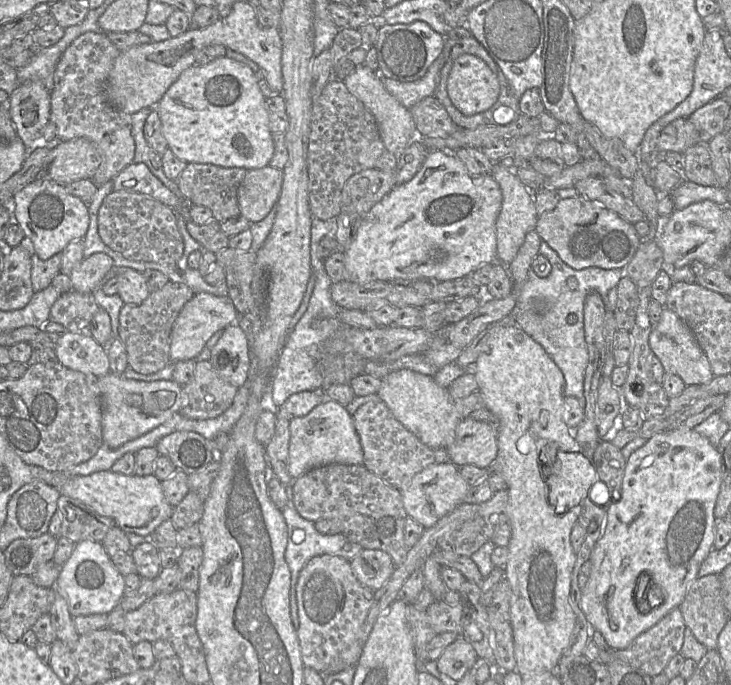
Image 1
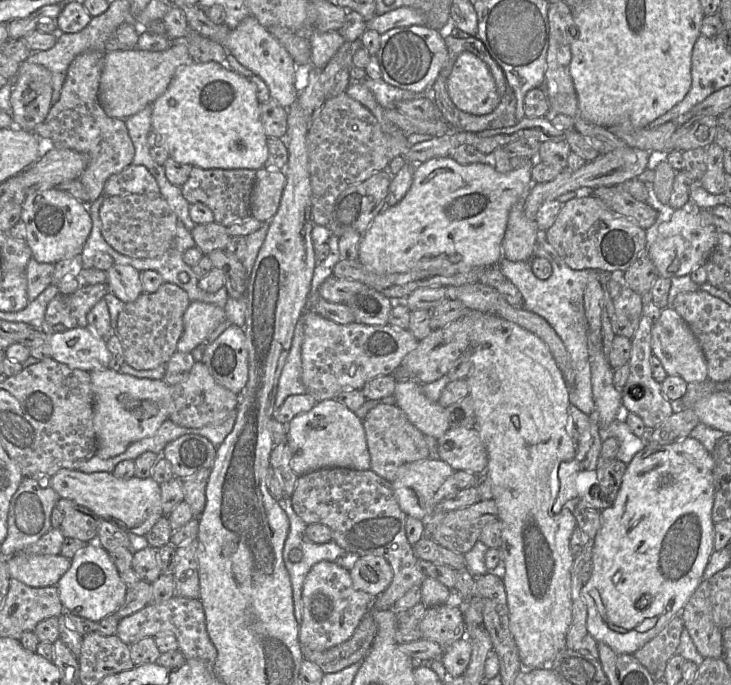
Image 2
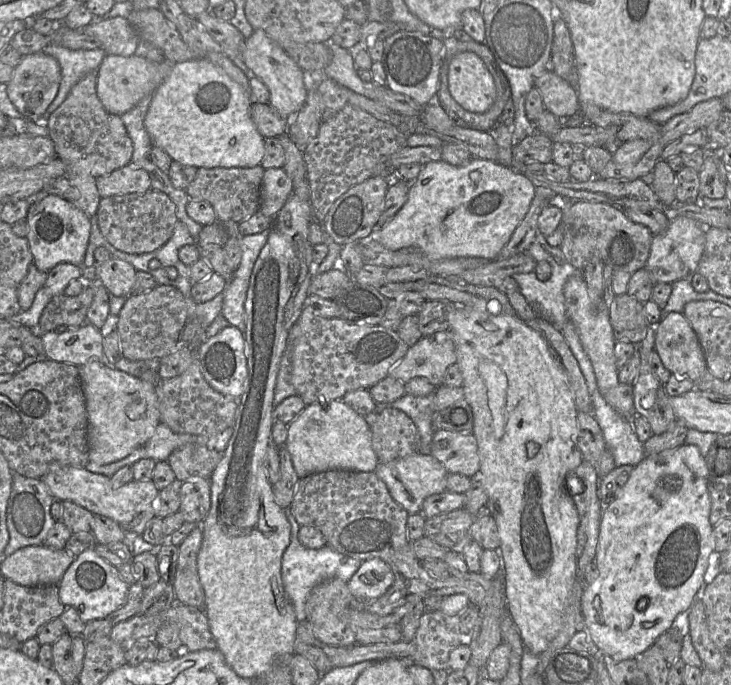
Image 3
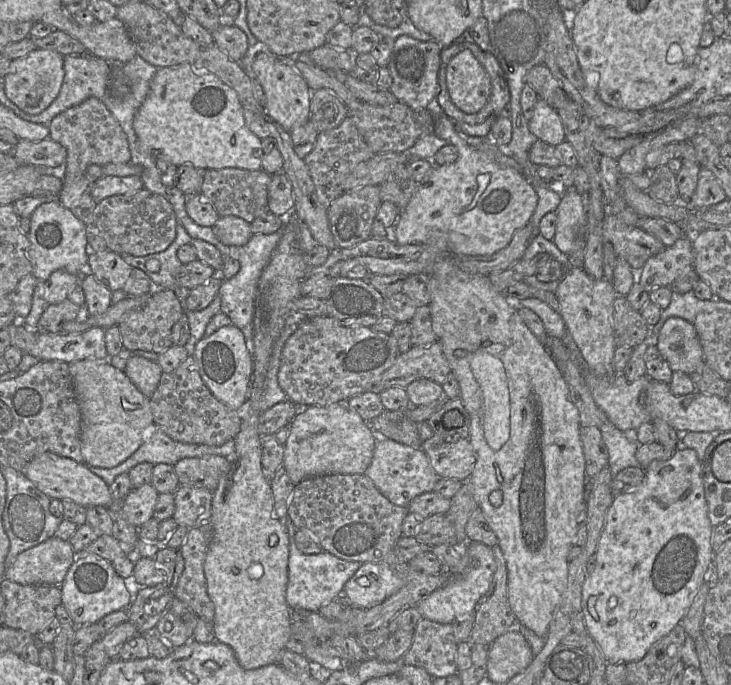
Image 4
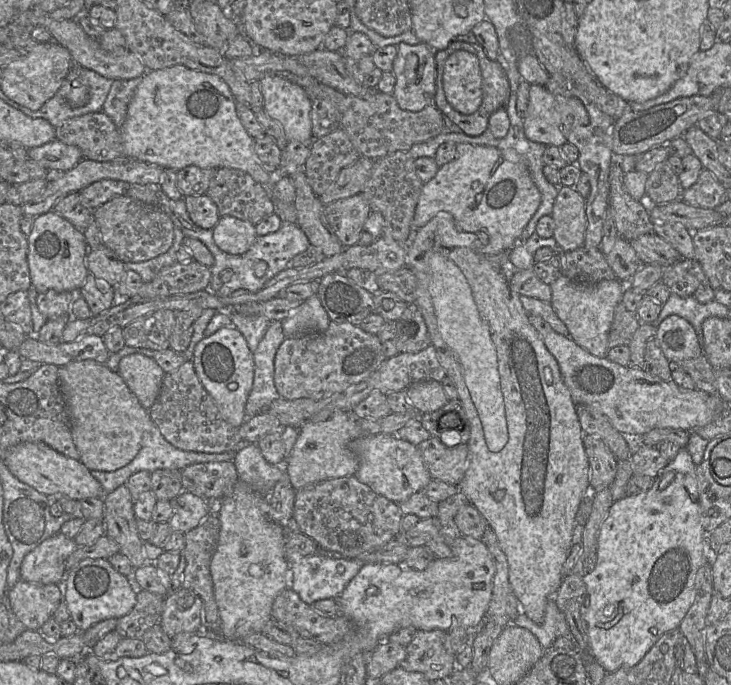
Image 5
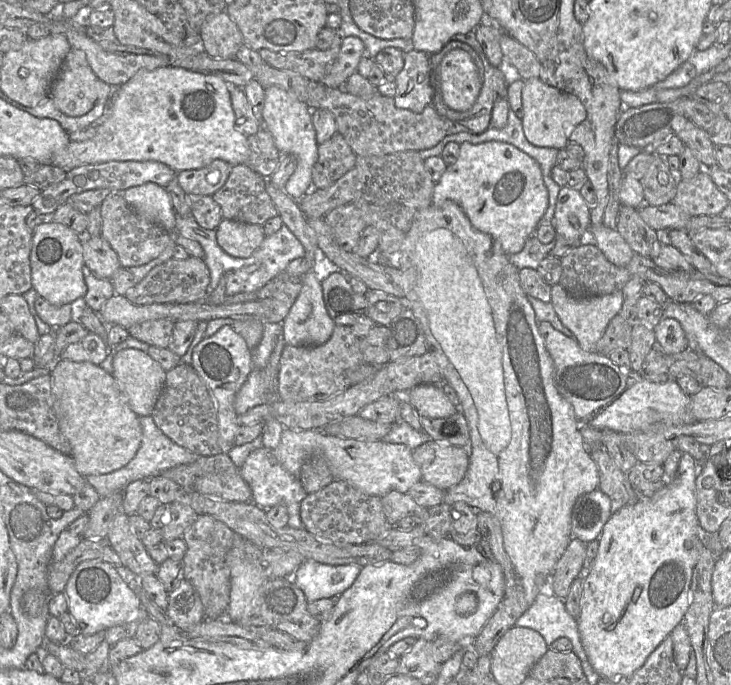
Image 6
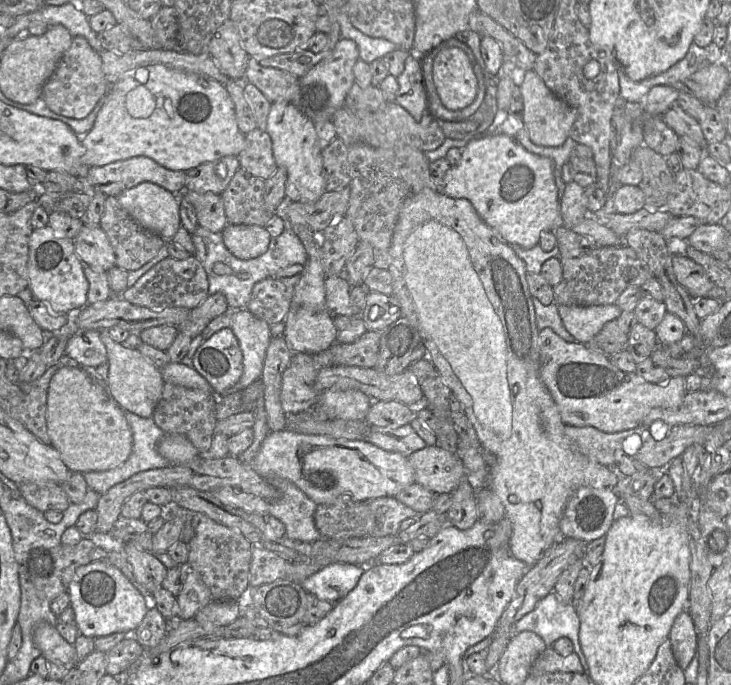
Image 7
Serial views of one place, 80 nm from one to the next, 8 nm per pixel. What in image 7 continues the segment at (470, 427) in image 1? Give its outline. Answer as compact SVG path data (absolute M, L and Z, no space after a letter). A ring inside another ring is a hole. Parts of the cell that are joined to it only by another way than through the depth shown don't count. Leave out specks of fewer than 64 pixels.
M439 445L413 452L408 461L414 469L415 483L435 495L451 493L466 475L460 456Z

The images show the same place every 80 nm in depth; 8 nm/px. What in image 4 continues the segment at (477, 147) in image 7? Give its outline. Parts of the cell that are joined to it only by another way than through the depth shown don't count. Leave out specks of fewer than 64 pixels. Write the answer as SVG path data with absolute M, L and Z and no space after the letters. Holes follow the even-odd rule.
M436 105L434 135L454 145L459 157L451 164L434 165L400 213L391 234L385 238L400 245L423 244L431 231L441 230L449 235L449 249L453 255L490 256L505 248L514 233L532 217L538 202L536 191L518 171L498 165L485 153L469 146L458 136L454 121Z

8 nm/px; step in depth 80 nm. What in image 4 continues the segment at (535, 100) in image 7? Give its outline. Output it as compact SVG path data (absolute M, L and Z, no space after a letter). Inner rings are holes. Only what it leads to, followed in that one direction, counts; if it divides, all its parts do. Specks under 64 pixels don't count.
M538 98L532 118L528 121L530 132L539 140L557 146L565 141L564 128L556 110Z

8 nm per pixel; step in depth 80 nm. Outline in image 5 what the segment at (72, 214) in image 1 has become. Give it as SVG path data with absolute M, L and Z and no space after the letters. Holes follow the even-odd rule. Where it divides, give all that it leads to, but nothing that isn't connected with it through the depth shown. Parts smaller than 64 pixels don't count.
M53 210L37 216L28 236L27 261L32 285L39 293L48 290L57 292L80 290L88 273L87 253L88 244L83 231L75 228Z

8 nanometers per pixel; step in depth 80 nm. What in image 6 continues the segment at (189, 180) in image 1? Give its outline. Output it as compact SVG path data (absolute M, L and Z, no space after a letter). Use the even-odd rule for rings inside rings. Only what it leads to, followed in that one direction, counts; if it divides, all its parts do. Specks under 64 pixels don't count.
M247 164L233 165L226 183L212 197L221 207L225 219L263 225L278 215L277 208L266 191L266 179Z

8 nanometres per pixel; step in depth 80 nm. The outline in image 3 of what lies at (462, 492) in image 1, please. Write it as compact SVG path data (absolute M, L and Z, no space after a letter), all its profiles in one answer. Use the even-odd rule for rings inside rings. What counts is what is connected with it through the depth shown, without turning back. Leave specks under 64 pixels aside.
M416 452L388 463L378 463L374 472L385 483L394 501L409 514L421 513L427 497L446 491L448 472L431 454Z

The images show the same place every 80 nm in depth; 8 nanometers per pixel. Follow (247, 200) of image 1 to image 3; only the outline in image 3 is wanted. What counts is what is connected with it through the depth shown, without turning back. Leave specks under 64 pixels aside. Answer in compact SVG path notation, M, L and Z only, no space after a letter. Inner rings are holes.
M283 168L265 169L260 189L259 211L274 218L293 192L291 179Z

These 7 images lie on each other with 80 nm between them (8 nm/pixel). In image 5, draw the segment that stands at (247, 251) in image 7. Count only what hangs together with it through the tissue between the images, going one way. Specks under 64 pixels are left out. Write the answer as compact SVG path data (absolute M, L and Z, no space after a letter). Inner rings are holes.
M221 216L212 230L217 246L233 255L246 253L258 236L254 224L233 216Z

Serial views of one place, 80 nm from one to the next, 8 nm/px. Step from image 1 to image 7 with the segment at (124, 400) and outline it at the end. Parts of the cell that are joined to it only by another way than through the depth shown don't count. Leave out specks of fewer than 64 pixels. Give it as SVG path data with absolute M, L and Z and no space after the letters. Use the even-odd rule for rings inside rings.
M64 366L53 375L47 397L47 429L51 446L60 454L71 472L107 471L123 464L131 454L133 437L125 411L111 397L108 388L99 384L82 367Z

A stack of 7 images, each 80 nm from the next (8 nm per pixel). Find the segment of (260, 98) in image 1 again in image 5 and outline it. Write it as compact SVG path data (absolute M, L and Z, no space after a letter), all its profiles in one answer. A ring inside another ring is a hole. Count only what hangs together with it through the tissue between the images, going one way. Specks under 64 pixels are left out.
M183 65L146 71L129 102L125 122L120 128L125 156L174 171L187 166L202 169L240 169L267 190L275 207L275 214L282 222L297 223L294 204L285 203L273 196L275 177L267 173L259 163L254 150L255 139L243 127L236 112L236 104L229 86L216 75L192 70Z

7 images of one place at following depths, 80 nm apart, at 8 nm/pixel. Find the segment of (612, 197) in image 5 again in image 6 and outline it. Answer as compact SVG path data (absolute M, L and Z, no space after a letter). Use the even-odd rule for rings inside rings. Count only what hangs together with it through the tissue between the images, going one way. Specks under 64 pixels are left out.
M624 205L619 208L616 231L634 253L646 258L650 258L653 245L663 238L663 234L657 233L643 221L638 209Z

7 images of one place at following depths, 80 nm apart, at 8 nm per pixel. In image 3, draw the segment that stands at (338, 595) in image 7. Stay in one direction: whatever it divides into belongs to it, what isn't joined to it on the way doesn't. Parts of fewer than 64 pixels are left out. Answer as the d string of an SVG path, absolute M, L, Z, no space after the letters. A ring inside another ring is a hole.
M284 509L286 517L291 526L290 542L282 557L282 580L285 592L293 605L298 623L306 620L306 603L314 587L320 583L333 578L339 578L348 582L360 567L362 561L356 558L345 556L329 545L319 549L309 549L304 547L298 539L300 525L288 509Z

